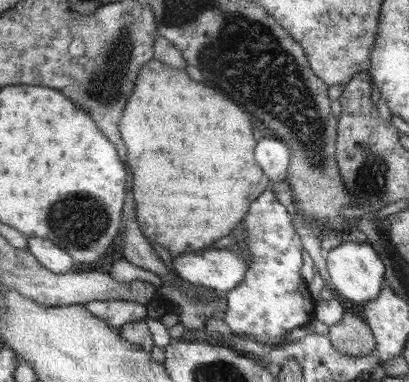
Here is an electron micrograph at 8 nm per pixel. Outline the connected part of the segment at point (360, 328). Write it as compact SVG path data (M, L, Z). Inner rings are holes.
M344 312L342 320L330 326L330 343L342 353L354 357L368 356L376 352L376 340L366 321L351 312Z

